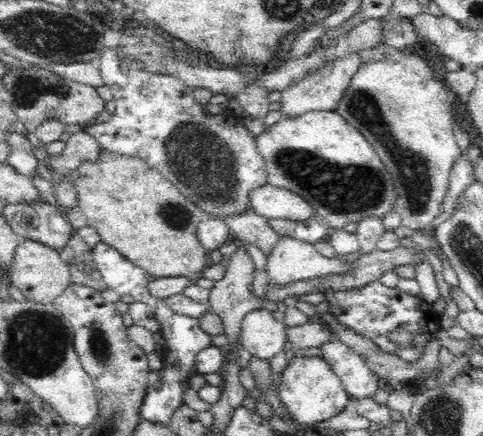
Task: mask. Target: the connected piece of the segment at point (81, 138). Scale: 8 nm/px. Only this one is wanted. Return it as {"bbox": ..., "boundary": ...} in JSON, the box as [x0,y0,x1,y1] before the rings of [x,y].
{"bbox":[50,131,103,179],"boundary":[[[83,131],[72,134],[59,155],[50,156],[50,168],[54,169],[56,179],[70,174],[79,168],[81,162],[95,162],[101,156],[103,148],[97,140]]]}

